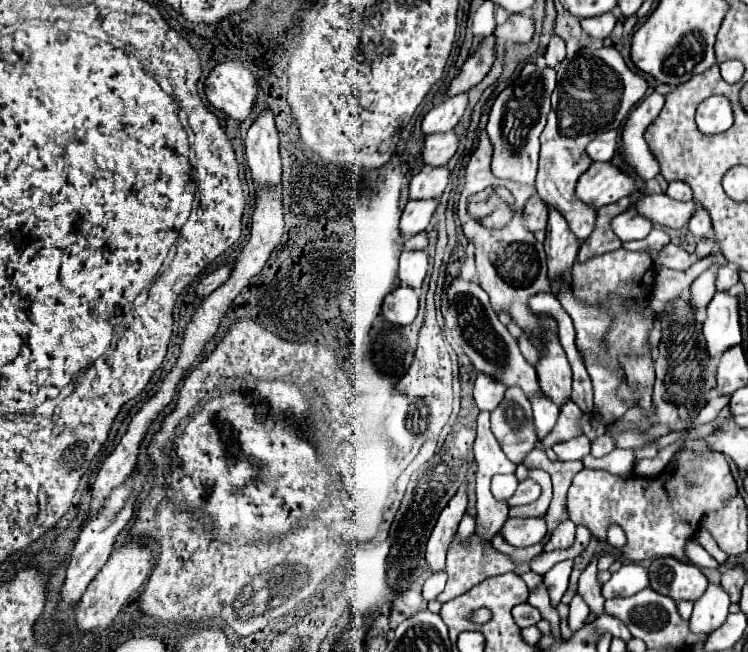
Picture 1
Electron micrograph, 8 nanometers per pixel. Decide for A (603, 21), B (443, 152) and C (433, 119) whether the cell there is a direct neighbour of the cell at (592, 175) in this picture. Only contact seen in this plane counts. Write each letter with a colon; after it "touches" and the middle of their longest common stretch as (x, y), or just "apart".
A: apart
B: apart
C: apart

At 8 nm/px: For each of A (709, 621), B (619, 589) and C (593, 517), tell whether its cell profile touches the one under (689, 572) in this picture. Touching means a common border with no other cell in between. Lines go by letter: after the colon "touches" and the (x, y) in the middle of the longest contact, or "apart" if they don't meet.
A: touches (702, 594)
B: touches (647, 576)
C: touches (672, 557)

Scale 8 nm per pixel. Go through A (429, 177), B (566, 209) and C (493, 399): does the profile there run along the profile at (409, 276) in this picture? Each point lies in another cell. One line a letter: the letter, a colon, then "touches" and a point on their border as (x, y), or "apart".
A: apart
B: apart
C: apart

